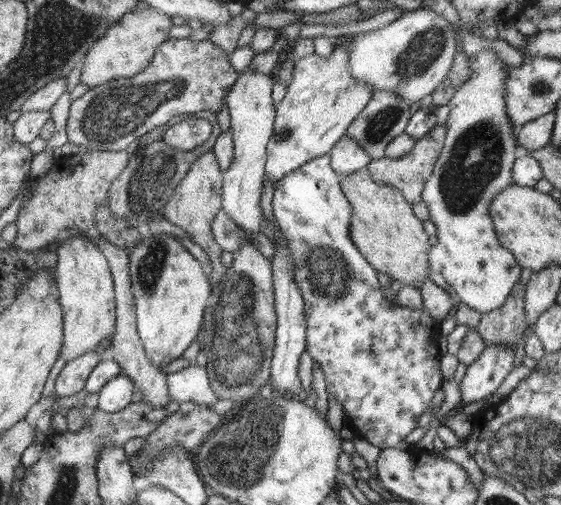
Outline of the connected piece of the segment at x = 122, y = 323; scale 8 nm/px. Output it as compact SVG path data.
M96 231L97 243L99 250L106 256L110 271L114 280L115 306L116 306L116 329L110 340L112 360L119 366L121 374L127 376L138 393L142 394L142 400L149 403L152 407L165 408L170 402L170 396L167 388L166 374L163 370L155 367L147 358L144 346L142 345L138 330L136 327L136 306L134 305L134 296L131 290L130 268L129 268L129 251L123 251L111 243L106 237L103 237Z

